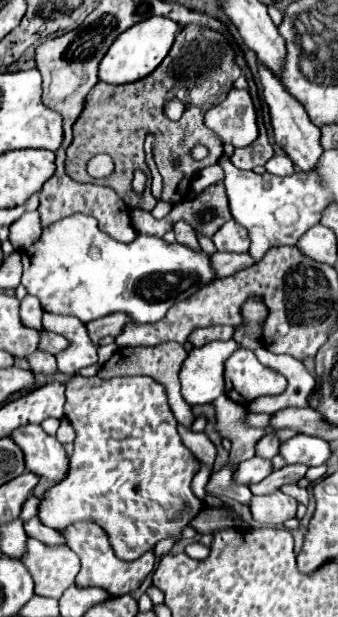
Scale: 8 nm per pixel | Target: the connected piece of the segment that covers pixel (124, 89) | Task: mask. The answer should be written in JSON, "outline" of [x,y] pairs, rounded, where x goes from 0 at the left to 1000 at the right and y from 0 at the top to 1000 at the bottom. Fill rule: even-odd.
{"outline":[[[550,41],[527,53],[491,96],[473,102],[473,109],[462,109],[456,118],[426,125],[426,131],[379,138],[320,138],[296,131],[278,138],[254,160],[254,173],[219,203],[219,229],[195,248],[195,280],[237,297],[284,293],[284,300],[331,303],[391,339],[450,342],[467,323],[456,323],[444,313],[450,284],[426,258],[426,222],[432,216],[456,216],[456,261],[485,290],[473,323],[491,329],[544,326],[580,280],[615,267],[633,267],[657,254],[657,229],[604,203],[604,183],[663,164],[710,122],[716,112],[698,105],[698,83],[657,53],[604,41]],[[503,160],[533,160],[550,170],[533,196],[503,196],[485,186],[485,167]],[[574,235],[609,235],[621,245],[615,254],[598,261],[568,258],[562,245]],[[290,248],[325,251],[343,267],[337,280],[308,290],[278,290],[254,280],[254,264]],[[402,274],[420,274],[438,287],[438,300],[414,316],[391,306]]]}

